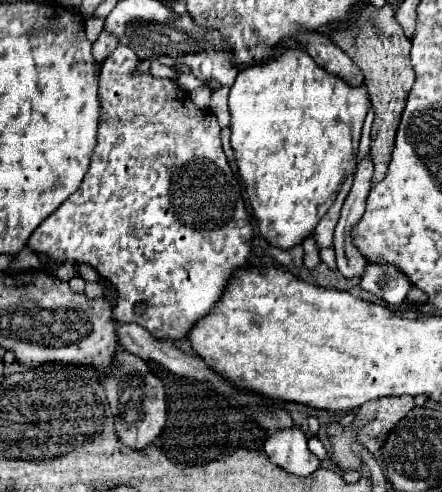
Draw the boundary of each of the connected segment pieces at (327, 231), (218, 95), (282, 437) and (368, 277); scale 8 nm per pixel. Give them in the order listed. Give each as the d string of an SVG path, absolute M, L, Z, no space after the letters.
M353 176L347 178L347 182L343 184L337 200L335 200L333 206L329 208L329 212L323 216L323 220L319 222L319 226L317 226L317 230L315 230L315 242L317 242L319 248L333 244L333 230L335 230L335 224L337 224L337 220L339 220L339 212L341 212L343 200L345 200L345 196L347 196L349 190L351 190L351 184L353 184Z
M219 88L213 92L211 102L209 102L209 110L217 116L219 124L229 124L229 110L227 110L227 96L229 96L229 88Z
M297 426L271 434L265 442L265 454L271 462L297 476L311 476L319 468L319 460L309 452L307 438Z
M367 262L365 276L361 276L359 286L383 298L391 306L399 306L411 288L407 276L399 268L393 268L391 264L371 264L371 262Z

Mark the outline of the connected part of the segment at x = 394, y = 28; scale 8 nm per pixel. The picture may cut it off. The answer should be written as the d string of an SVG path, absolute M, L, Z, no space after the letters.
M363 4L357 12L357 20L349 22L347 26L357 26L359 30L347 30L345 26L341 26L331 34L331 40L353 62L357 62L365 74L365 86L371 98L371 106L375 110L375 120L371 128L371 160L375 164L375 174L371 182L377 184L385 178L393 144L395 144L395 134L401 120L401 112L405 108L409 90L413 88L413 82L415 82L415 72L409 62L411 42L405 38L401 26L397 24L395 10L391 4L385 4L381 10L377 10L373 4Z

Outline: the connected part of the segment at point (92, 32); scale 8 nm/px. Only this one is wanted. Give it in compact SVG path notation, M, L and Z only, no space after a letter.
M95 18L95 20L89 20L89 22L85 24L85 32L87 32L91 44L97 40L97 36L101 34L101 30L103 30L103 20L97 20L97 18Z

